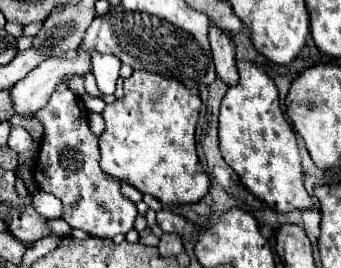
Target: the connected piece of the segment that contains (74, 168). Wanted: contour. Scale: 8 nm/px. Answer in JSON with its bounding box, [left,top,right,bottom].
[34,89,138,237]

